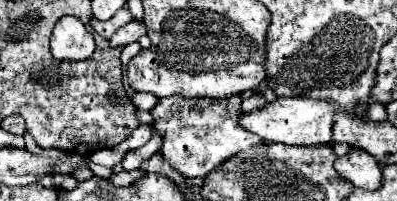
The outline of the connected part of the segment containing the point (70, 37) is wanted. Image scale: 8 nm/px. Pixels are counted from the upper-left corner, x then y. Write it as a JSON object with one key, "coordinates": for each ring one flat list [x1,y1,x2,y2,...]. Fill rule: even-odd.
{"coordinates":[[63,16,51,34,51,54,55,60,81,61,95,50,95,40,75,16]]}

